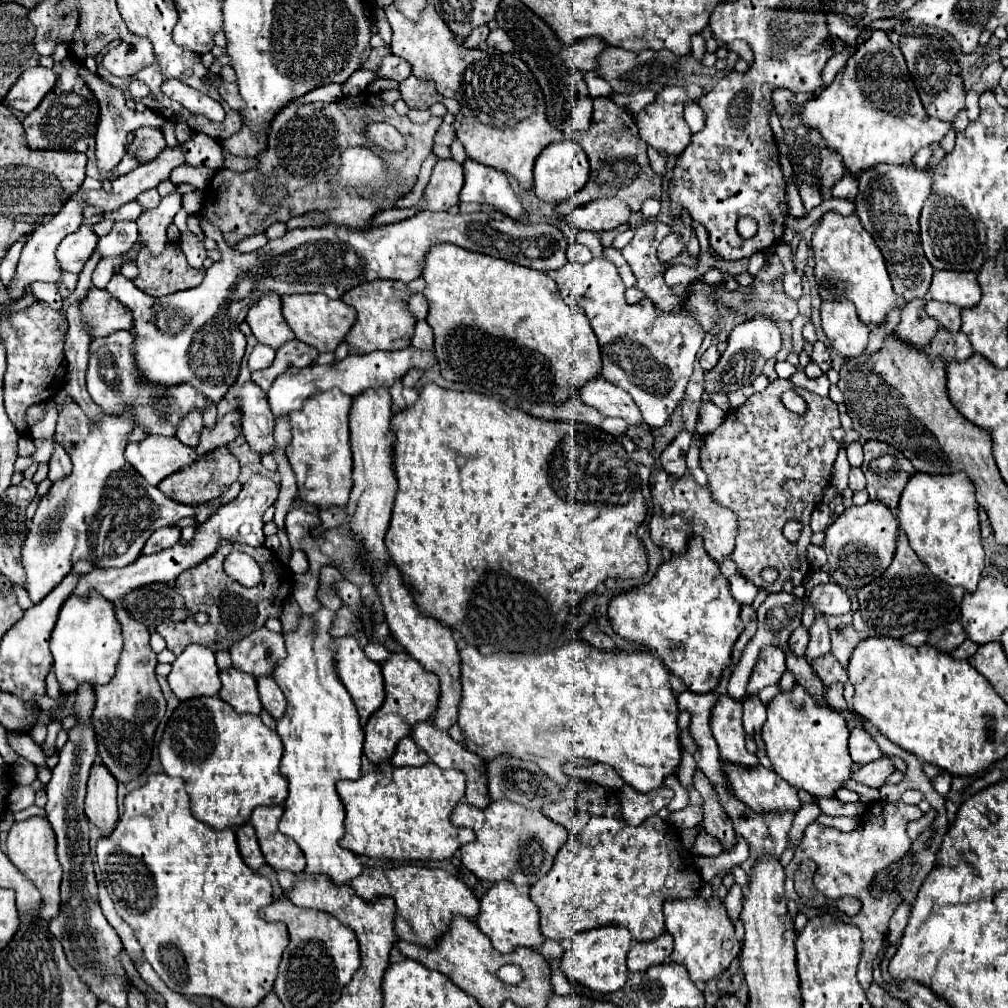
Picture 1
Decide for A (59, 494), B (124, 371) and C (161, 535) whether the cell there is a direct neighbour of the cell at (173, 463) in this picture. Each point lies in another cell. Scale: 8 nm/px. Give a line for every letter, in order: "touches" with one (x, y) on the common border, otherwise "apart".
A: touches (136, 469)
B: touches (161, 434)
C: apart

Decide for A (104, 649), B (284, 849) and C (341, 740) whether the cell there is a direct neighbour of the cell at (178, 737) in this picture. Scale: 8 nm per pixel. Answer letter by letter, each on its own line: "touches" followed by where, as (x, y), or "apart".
A: apart
B: touches (260, 805)
C: touches (280, 763)

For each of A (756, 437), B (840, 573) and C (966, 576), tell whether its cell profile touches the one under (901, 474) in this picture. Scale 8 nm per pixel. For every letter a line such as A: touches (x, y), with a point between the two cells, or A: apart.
A: apart
B: touches (883, 503)
C: touches (903, 490)

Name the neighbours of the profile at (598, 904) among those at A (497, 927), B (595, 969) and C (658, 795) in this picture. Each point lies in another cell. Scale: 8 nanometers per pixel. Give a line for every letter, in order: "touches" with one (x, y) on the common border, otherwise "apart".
A: touches (537, 907)
B: touches (606, 925)
C: touches (625, 818)

